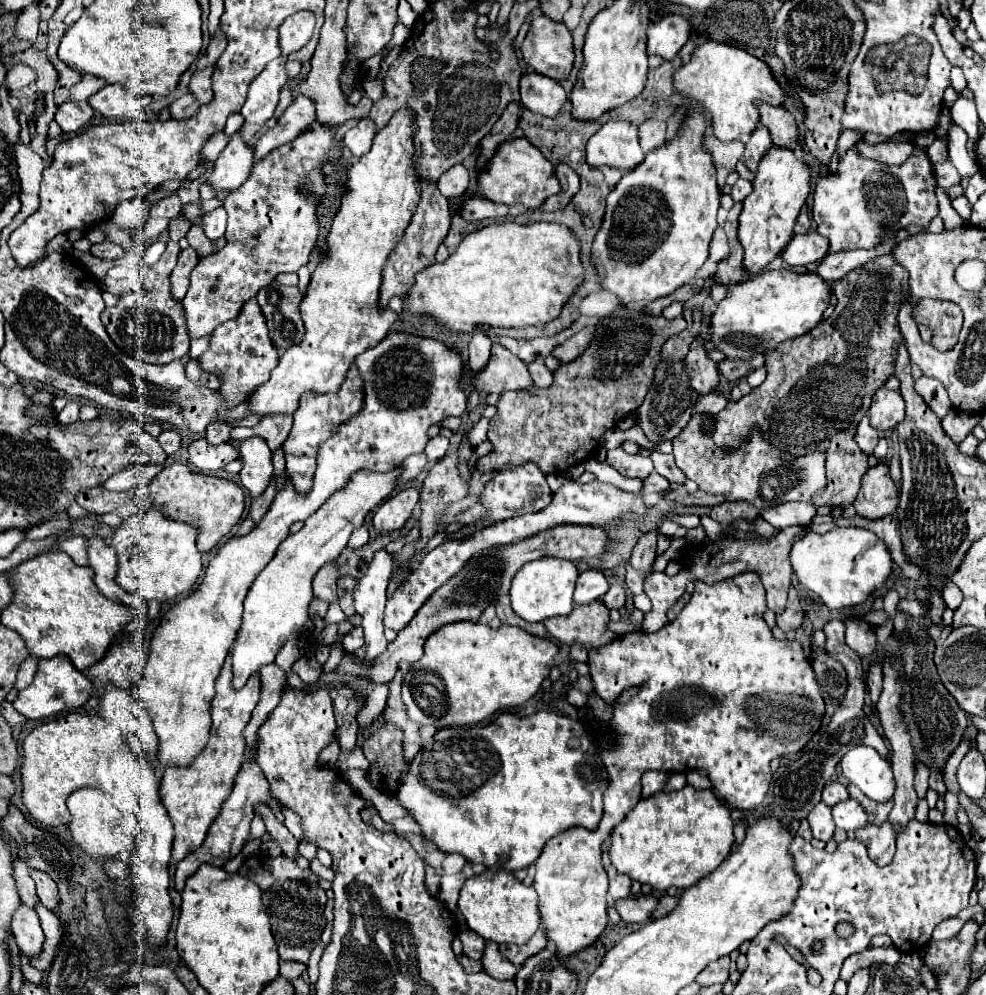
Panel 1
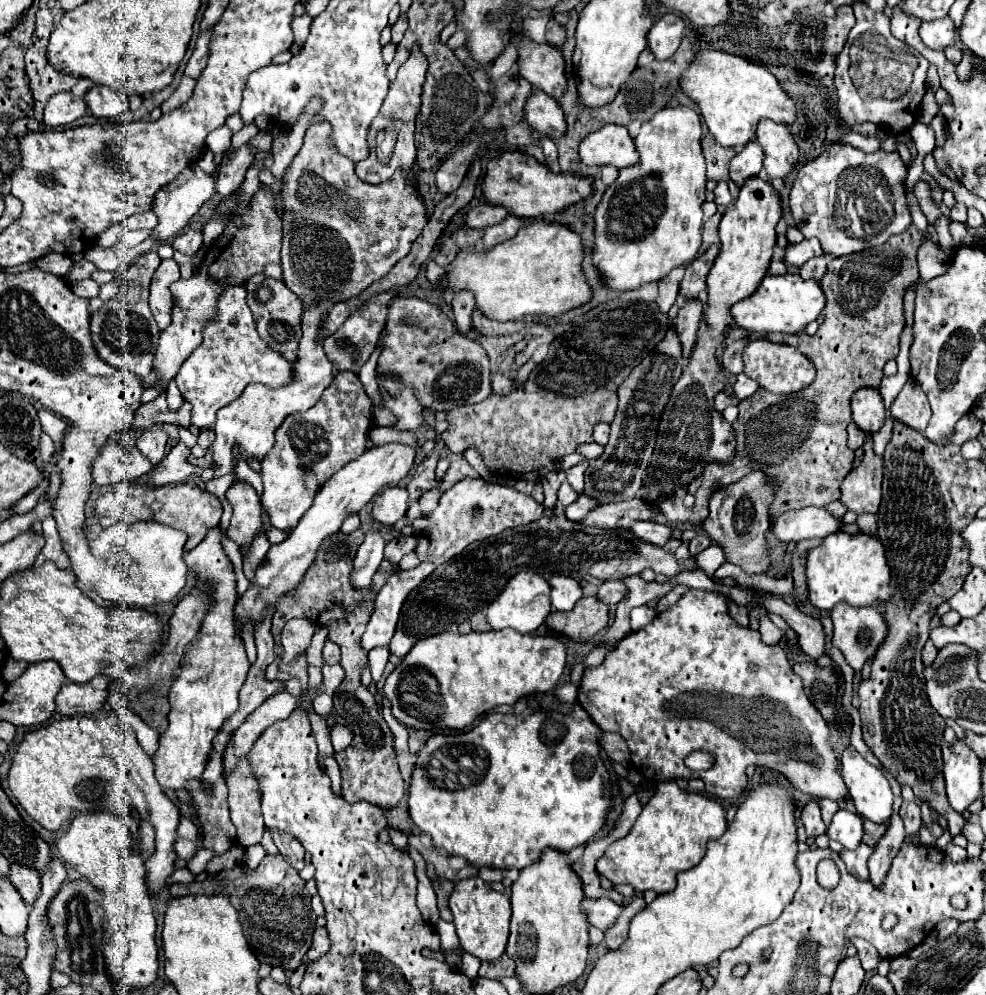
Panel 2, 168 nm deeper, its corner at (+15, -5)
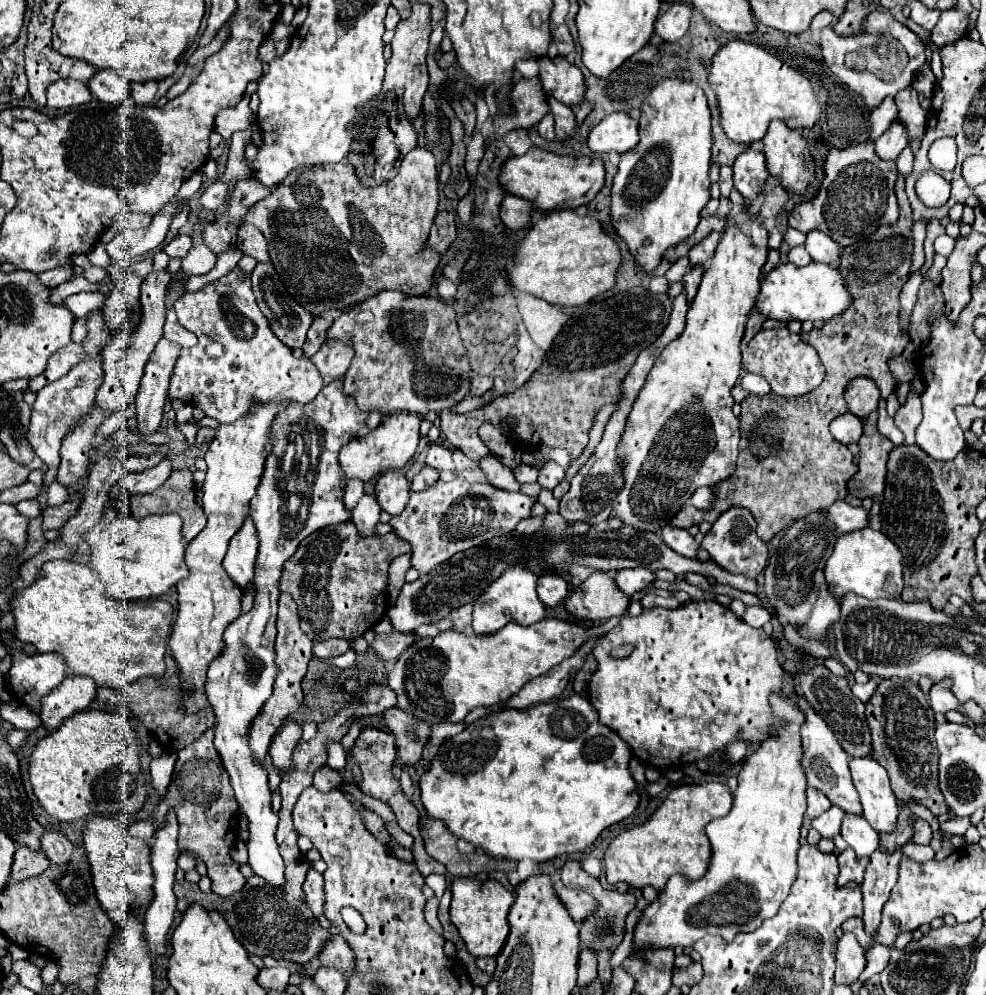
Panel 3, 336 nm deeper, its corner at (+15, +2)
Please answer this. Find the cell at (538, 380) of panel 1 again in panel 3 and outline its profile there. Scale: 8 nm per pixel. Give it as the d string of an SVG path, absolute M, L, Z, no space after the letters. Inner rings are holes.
M472 375L470 377L470 395L476 395L476 397L482 397L486 391L492 389L492 379L490 377L478 377L478 375Z

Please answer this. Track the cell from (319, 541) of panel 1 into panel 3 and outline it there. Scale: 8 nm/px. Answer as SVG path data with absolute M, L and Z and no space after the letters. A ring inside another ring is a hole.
M396 411L392 415L388 415L388 419L384 419L374 431L370 431L366 437L358 437L356 441L350 441L348 445L344 445L344 449L340 449L340 467L344 471L344 479L360 479L360 481L370 481L378 475L382 475L388 469L402 469L412 455L416 453L418 441L420 441L420 433L418 427L423 420L434 422L438 417L437 413L430 411L426 415L416 415L416 413L408 413L408 411Z

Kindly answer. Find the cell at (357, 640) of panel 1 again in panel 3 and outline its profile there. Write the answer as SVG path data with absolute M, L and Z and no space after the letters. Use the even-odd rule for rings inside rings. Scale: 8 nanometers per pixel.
M328 639L328 641L320 641L314 645L312 653L318 659L326 659L326 657L336 657L342 655L350 649L350 641L340 641L340 639Z

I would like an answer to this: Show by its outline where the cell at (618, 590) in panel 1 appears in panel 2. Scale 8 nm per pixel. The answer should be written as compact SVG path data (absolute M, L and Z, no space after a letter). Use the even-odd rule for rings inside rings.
M606 580L602 582L602 586L598 588L598 598L606 604L606 606L614 606L618 604L626 594L624 584L620 584L618 580Z

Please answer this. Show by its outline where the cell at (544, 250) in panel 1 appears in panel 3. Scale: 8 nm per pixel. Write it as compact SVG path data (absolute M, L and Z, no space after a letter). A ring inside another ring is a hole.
M558 209L558 211L548 211L536 225L528 229L524 239L518 241L516 247L516 263L510 267L510 283L524 291L532 293L552 305L562 305L562 307L572 307L572 305L584 305L596 295L602 295L610 291L616 285L616 271L622 263L620 247L614 243L614 239L604 233L602 225L598 219L588 217L588 215L576 215L574 211Z

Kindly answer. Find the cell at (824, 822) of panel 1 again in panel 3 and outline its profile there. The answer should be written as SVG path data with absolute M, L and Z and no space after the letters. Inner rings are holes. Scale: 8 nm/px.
M808 787L808 817L814 819L818 815L822 815L824 811L828 811L832 807L832 803L828 801L828 797L816 789L816 787Z

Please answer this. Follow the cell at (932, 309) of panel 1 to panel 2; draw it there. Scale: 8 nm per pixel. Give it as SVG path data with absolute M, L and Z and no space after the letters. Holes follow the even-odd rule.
M910 226L908 232L888 238L880 248L840 256L828 264L828 272L820 280L826 308L818 332L814 336L808 336L806 332L798 332L796 336L764 336L764 340L792 344L804 352L816 366L816 380L804 388L804 392L776 396L766 388L758 388L756 394L742 400L738 404L738 420L732 424L736 432L734 458L730 464L706 464L700 482L702 492L696 492L696 504L690 510L678 508L676 514L666 514L664 498L660 510L670 522L704 522L708 518L710 492L738 482L752 468L760 468L780 482L780 492L770 508L772 520L794 508L828 506L840 498L840 484L854 462L854 452L846 446L846 428L852 422L850 398L864 386L878 388L886 360L898 356L898 338L906 326L902 308L904 288L918 278L916 250L920 244L920 230ZM752 462L758 462L758 466L752 466Z

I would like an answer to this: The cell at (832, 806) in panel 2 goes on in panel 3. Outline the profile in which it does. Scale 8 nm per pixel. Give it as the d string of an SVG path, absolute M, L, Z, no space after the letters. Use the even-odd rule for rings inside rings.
M830 807L826 813L812 819L812 827L820 833L820 837L834 841L834 837L840 833L842 819L844 819L844 811L838 807Z

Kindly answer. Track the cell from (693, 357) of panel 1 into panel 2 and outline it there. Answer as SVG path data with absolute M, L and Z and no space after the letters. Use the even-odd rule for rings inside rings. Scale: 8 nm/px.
M686 300L678 312L678 318L676 318L676 334L680 336L680 344L682 344L682 352L684 352L684 358L688 360L690 354L692 354L692 348L696 344L696 334L698 334L698 328L700 328L700 322L702 322L702 304L700 300Z

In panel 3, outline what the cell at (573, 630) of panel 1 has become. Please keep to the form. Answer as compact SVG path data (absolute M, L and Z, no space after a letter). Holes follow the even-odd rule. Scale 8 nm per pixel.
M592 573L572 595L566 599L566 609L580 621L606 621L610 617L626 615L630 595L620 593L614 577L608 573Z

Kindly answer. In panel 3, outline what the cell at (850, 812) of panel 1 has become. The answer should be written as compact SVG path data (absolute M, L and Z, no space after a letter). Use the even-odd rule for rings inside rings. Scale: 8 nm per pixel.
M848 813L844 817L842 837L860 857L870 857L880 847L880 835L860 815Z

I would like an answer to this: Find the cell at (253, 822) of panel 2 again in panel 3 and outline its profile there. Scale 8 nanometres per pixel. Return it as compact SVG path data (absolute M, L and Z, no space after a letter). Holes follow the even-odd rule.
M280 593L278 599L278 619L276 619L276 667L278 667L278 675L274 681L274 691L270 695L270 699L264 703L262 711L258 713L258 717L254 719L248 737L250 737L250 747L256 753L256 759L264 759L268 753L268 745L274 737L274 733L284 725L284 721L296 713L302 707L302 677L306 675L306 667L308 661L312 659L312 639L300 629L298 623L298 611L296 611L296 603L292 601L292 597L288 597L286 593Z

